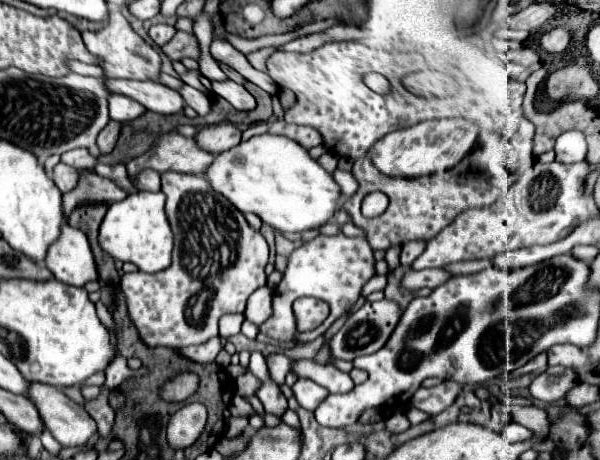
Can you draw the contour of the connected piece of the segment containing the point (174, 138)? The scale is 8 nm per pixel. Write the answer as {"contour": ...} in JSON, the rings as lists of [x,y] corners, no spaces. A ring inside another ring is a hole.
{"contour":[[[177,132],[165,134],[159,138],[157,146],[145,152],[139,158],[133,158],[127,164],[129,180],[133,182],[135,176],[147,168],[163,174],[163,172],[181,172],[181,174],[195,174],[205,176],[205,170],[213,164],[215,156],[197,146],[195,138],[185,138]]]}

